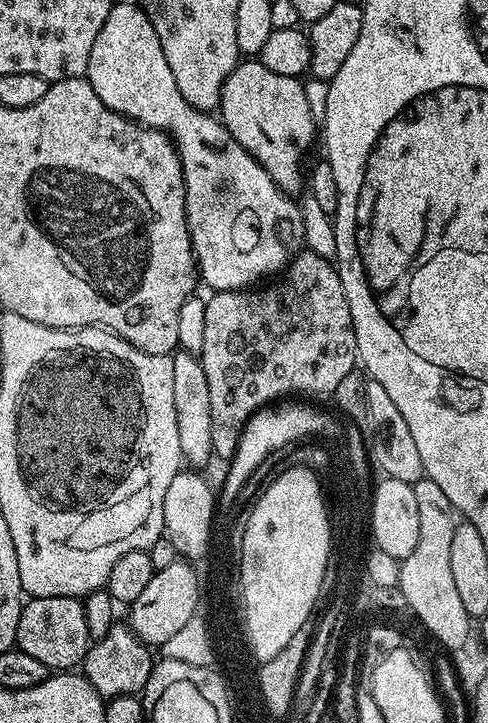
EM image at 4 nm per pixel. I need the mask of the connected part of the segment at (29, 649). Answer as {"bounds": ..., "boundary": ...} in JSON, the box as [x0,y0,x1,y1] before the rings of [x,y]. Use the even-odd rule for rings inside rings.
{"bounds":[15,596,90,672],"boundary":[[[75,596],[70,598],[31,597],[25,603],[22,614],[18,618],[15,647],[30,654],[30,658],[42,662],[42,666],[50,670],[66,672],[79,669],[90,647],[83,599]]]}

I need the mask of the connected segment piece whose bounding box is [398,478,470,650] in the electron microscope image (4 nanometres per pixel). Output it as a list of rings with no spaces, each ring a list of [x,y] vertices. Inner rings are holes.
[[[422,479],[412,485],[414,499],[418,505],[418,542],[414,550],[405,560],[400,561],[400,582],[398,585],[399,595],[403,597],[406,608],[413,612],[424,623],[424,628],[440,644],[445,644],[448,650],[456,649],[469,640],[468,624],[470,617],[466,614],[466,606],[462,606],[462,597],[454,586],[454,577],[450,567],[450,549],[454,538],[454,530],[458,523],[456,507],[446,498],[442,486],[430,479]]]

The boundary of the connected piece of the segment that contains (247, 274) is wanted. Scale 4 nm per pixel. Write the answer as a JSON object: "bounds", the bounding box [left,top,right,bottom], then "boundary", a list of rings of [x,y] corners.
{"bounds":[86,3,305,292],"boundary":[[[113,3],[110,14],[106,14],[106,22],[102,22],[102,30],[98,30],[98,38],[94,38],[94,47],[90,50],[90,62],[88,63],[86,79],[90,82],[90,86],[94,86],[94,94],[98,94],[98,98],[102,98],[102,102],[106,102],[106,106],[110,106],[110,110],[114,110],[120,116],[127,116],[128,119],[135,120],[137,124],[145,124],[148,128],[157,128],[160,132],[167,132],[172,143],[175,144],[176,152],[180,156],[182,174],[184,175],[186,222],[188,223],[188,233],[190,234],[192,249],[196,255],[198,276],[203,283],[205,280],[209,284],[209,289],[212,292],[248,290],[253,286],[259,285],[263,281],[260,280],[263,276],[273,275],[272,277],[275,277],[287,269],[288,265],[292,263],[292,257],[301,251],[302,245],[305,243],[303,214],[299,203],[291,195],[285,194],[282,191],[280,185],[276,183],[276,179],[229,134],[227,128],[224,127],[223,123],[215,115],[198,111],[194,106],[190,106],[190,102],[186,102],[186,98],[182,98],[181,92],[178,91],[178,82],[174,82],[174,74],[170,70],[170,65],[166,63],[166,54],[162,54],[162,42],[158,42],[158,34],[154,30],[154,26],[150,22],[148,15],[141,10],[139,3]]]}

